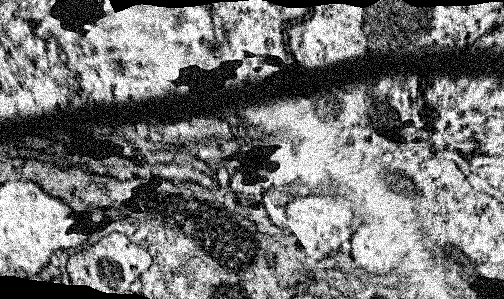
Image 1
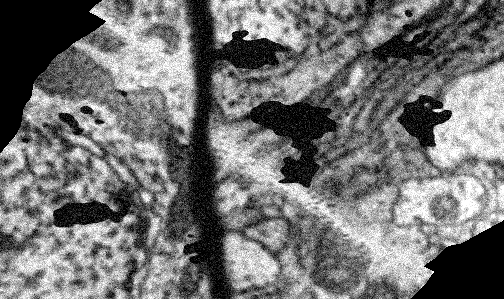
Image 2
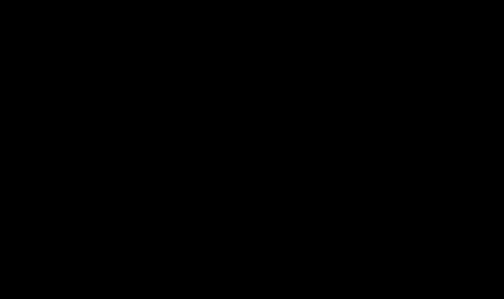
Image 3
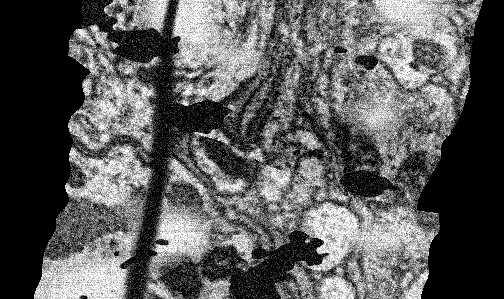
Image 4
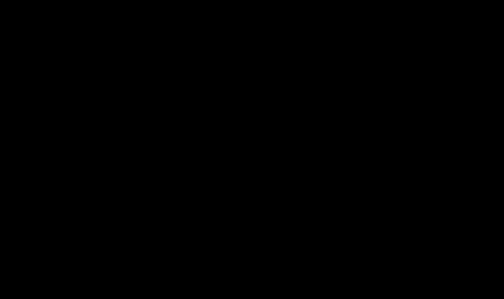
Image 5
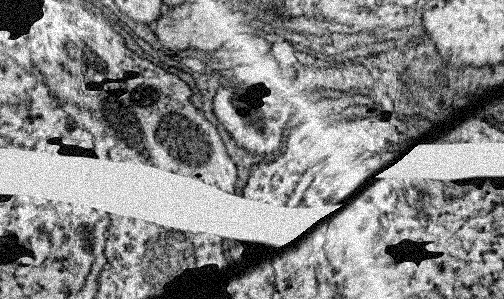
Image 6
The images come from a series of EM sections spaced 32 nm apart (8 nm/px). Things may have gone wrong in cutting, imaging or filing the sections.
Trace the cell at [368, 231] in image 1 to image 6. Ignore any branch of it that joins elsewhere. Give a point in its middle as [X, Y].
[137, 1]

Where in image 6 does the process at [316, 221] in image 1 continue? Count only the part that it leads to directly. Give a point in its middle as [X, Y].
[204, 29]

